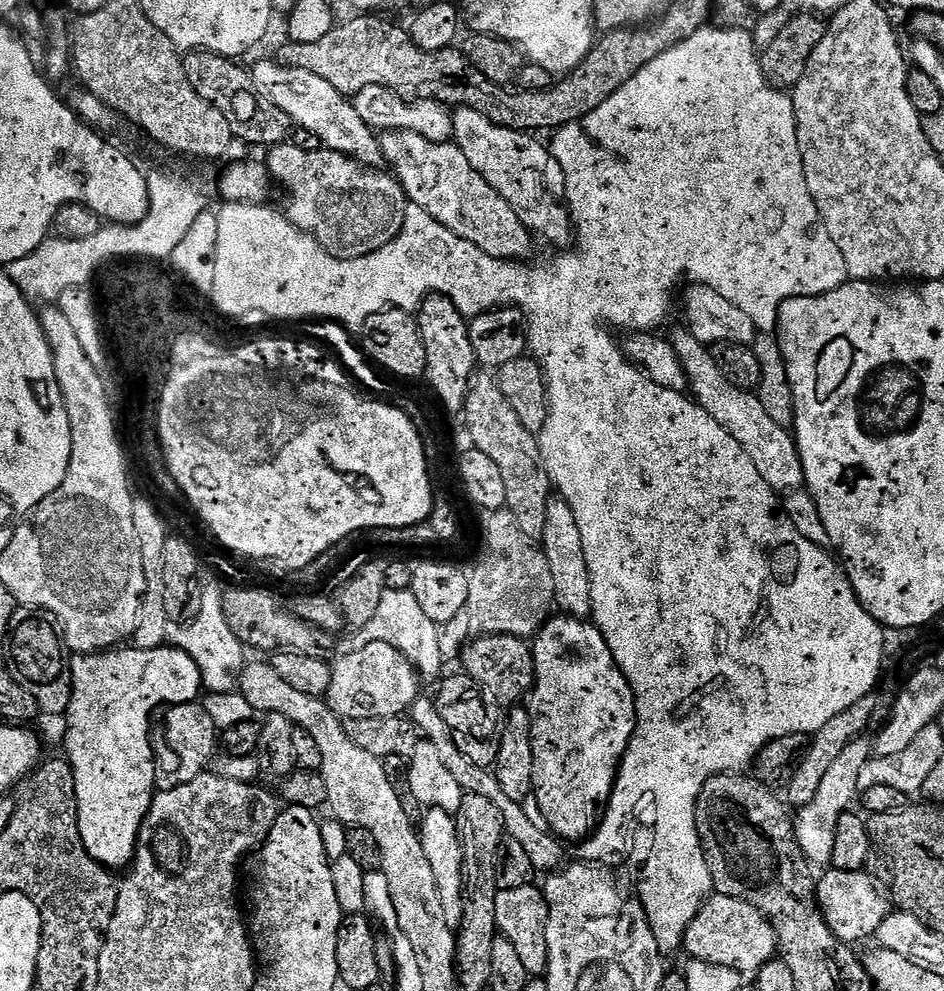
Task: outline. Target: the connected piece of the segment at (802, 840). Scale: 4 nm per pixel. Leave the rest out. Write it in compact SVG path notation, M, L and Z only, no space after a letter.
M857 738L850 742L850 746L846 746L846 750L842 750L842 754L838 754L838 758L834 758L830 770L826 770L826 775L818 785L818 794L814 794L809 804L799 805L797 812L800 813L795 813L796 841L808 863L813 866L831 865L834 854L834 830L838 830L838 818L842 818L842 814L853 807L852 799L855 796L857 799L861 791L862 770L874 756L873 745L869 741L867 744L866 741L867 739Z

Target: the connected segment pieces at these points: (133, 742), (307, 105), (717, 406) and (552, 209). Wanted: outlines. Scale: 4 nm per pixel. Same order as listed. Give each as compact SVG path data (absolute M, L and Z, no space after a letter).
M117 646L107 652L80 654L72 660L72 701L66 713L66 721L68 720L66 760L74 770L78 826L82 842L90 858L94 858L105 868L127 869L133 863L132 855L136 852L136 843L140 840L140 832L142 836L152 801L156 798L158 756L154 751L154 736L148 733L152 728L152 711L159 704L171 706L199 701L203 688L204 679L194 658L175 646L154 650Z
M276 58L258 61L256 65L251 65L250 71L261 97L268 104L278 106L278 110L286 110L296 128L318 134L325 149L351 156L365 166L385 163L377 133L368 128L362 118L358 118L358 110L354 110L351 99L334 90L326 78L318 78L318 74L310 74L310 70L291 68Z
M679 327L670 332L670 341L678 362L688 375L688 387L696 403L706 410L706 414L710 414L710 418L714 418L714 422L718 422L718 426L730 433L734 442L746 450L746 454L750 454L750 462L754 462L758 474L762 474L773 492L787 494L803 489L804 471L793 433L770 419L755 391L726 382L726 378L722 378L722 370L714 366L714 358L706 345L698 342L687 327Z
M456 108L452 112L452 140L466 154L470 166L490 182L494 190L518 214L529 232L549 240L552 244L564 244L570 240L570 217L561 193L552 189L552 180L559 181L562 173L547 147L539 144L535 135L515 132L501 124L490 122L478 110Z

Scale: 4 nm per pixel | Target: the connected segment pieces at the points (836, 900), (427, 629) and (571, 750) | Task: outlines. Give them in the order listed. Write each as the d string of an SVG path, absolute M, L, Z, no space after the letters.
M832 868L825 872L828 873L824 877L821 875L816 885L816 902L833 934L845 944L851 945L867 936L868 939L875 937L878 926L882 926L890 911L889 893L885 889L883 892L868 877L867 871L847 872Z
M393 588L382 594L382 603L378 606L378 614L366 622L366 626L355 633L357 645L386 642L398 649L416 666L421 677L439 677L440 667L444 664L444 648L440 645L441 629L422 610L418 598L410 590L394 590Z
M556 614L536 633L531 645L536 659L536 682L530 693L532 745L534 746L534 801L544 815L543 823L561 841L587 841L596 831L604 814L620 759L628 749L636 725L636 703L630 682L622 674L606 638L596 625L584 618Z

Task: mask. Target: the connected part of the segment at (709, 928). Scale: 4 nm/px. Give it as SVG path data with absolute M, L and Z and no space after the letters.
M719 894L709 896L700 907L698 914L692 919L686 930L682 948L685 953L689 952L687 955L691 959L710 962L714 966L730 966L742 974L759 972L760 968L766 966L778 952L776 932L772 929L772 923L757 908L750 906L750 902L745 900Z

